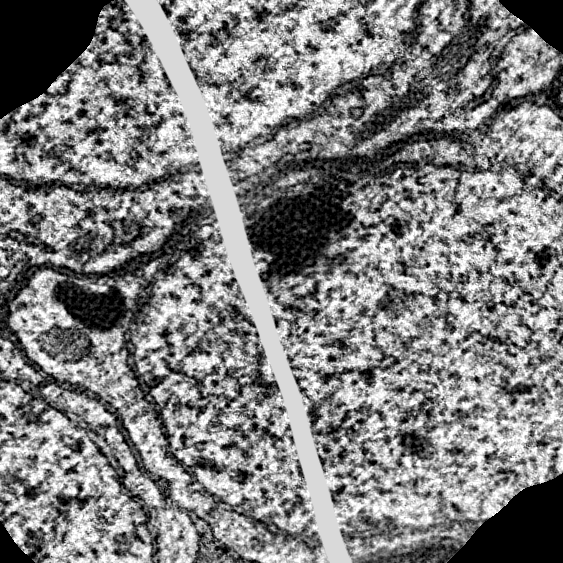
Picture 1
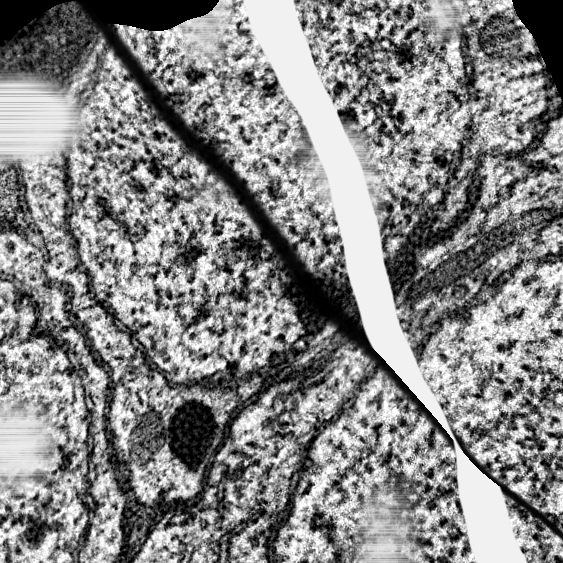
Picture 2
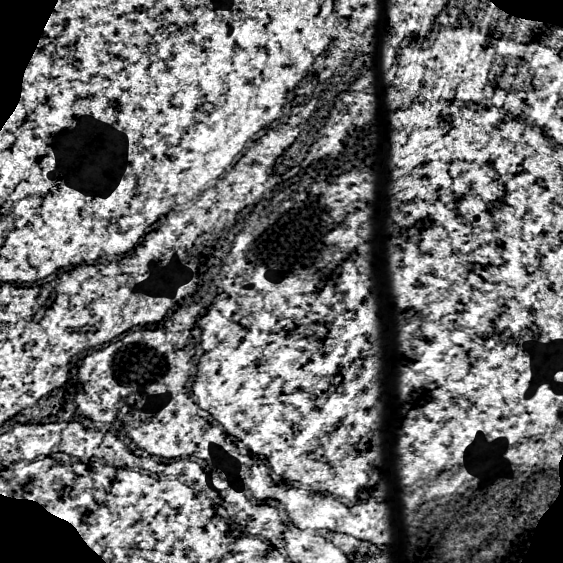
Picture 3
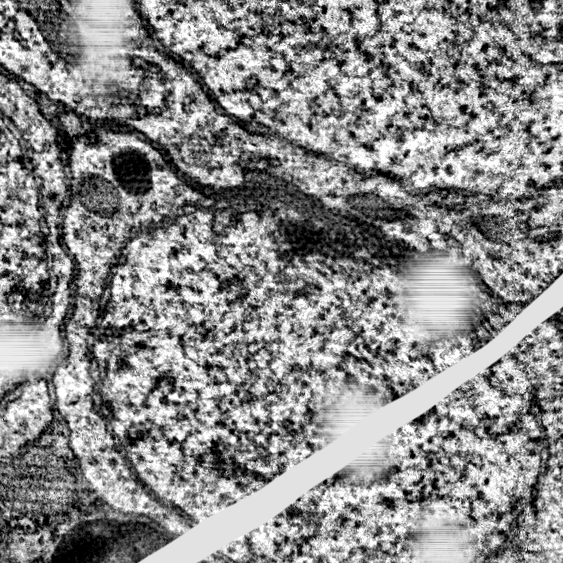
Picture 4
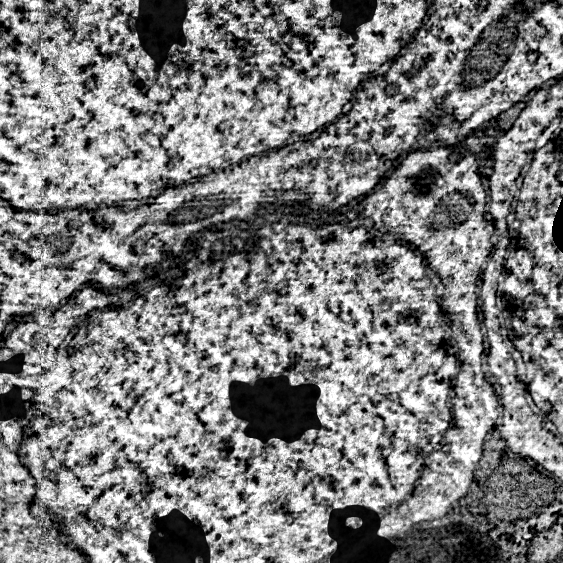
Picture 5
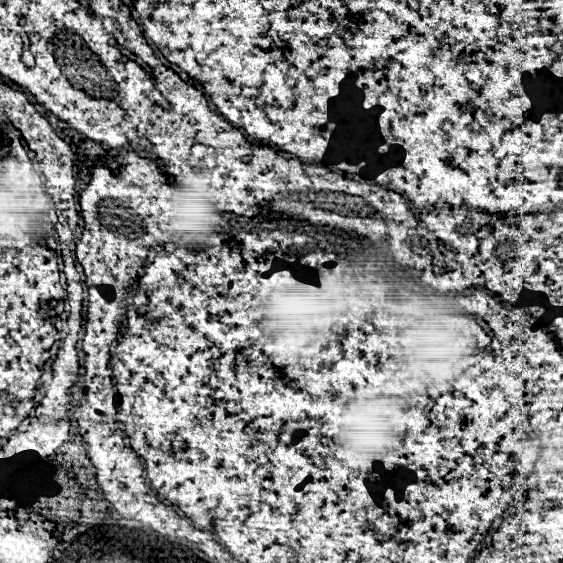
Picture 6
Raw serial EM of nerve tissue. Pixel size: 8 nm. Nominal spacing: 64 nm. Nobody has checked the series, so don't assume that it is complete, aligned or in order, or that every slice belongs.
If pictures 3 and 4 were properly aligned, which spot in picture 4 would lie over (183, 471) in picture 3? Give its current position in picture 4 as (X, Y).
(57, 258)

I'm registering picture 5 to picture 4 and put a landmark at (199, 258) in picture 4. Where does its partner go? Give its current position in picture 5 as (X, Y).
(357, 266)

